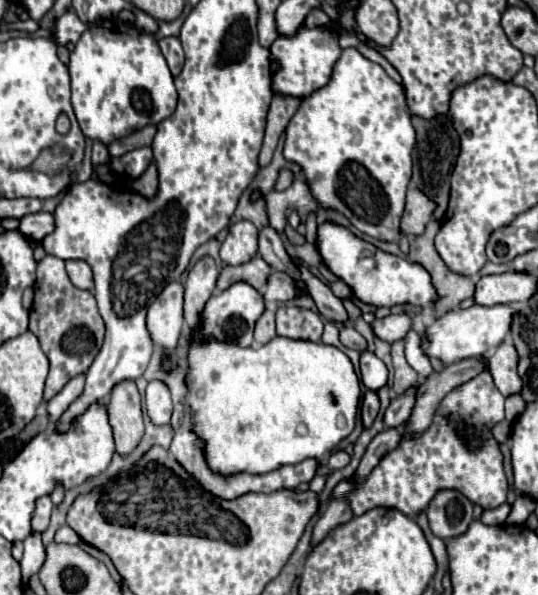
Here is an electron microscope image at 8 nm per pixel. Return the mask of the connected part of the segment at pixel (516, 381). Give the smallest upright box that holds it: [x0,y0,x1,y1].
[490,344,522,396]

